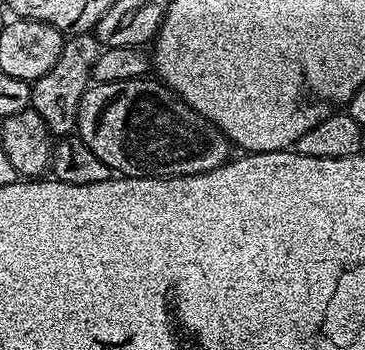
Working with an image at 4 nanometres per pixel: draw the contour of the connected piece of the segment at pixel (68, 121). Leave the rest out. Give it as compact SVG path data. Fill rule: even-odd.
M77 32L69 35L65 39L64 49L58 58L58 62L54 62L54 66L50 66L48 73L37 78L32 84L32 103L30 106L48 124L48 131L52 133L53 137L63 138L76 132L78 106L82 102L82 94L93 83L92 67L98 62L101 51L101 46L92 32Z

